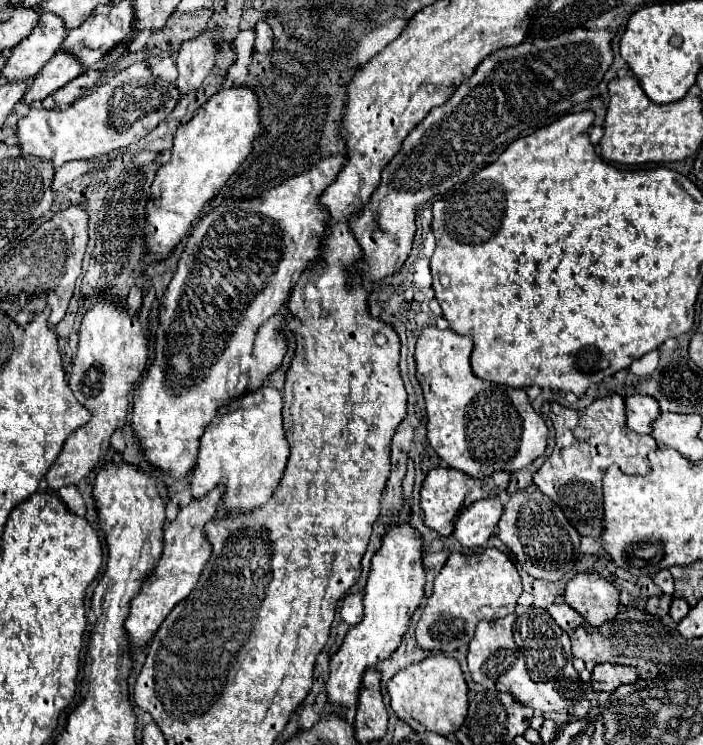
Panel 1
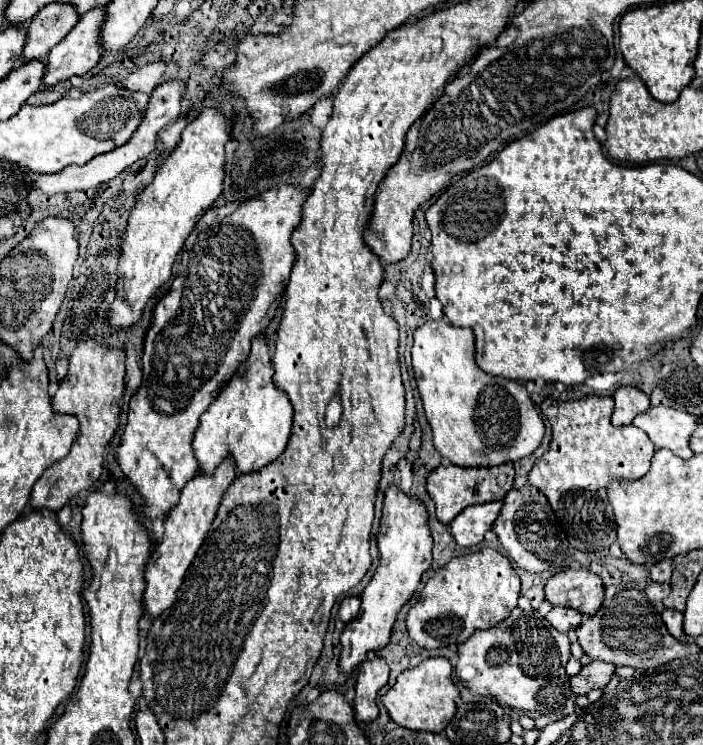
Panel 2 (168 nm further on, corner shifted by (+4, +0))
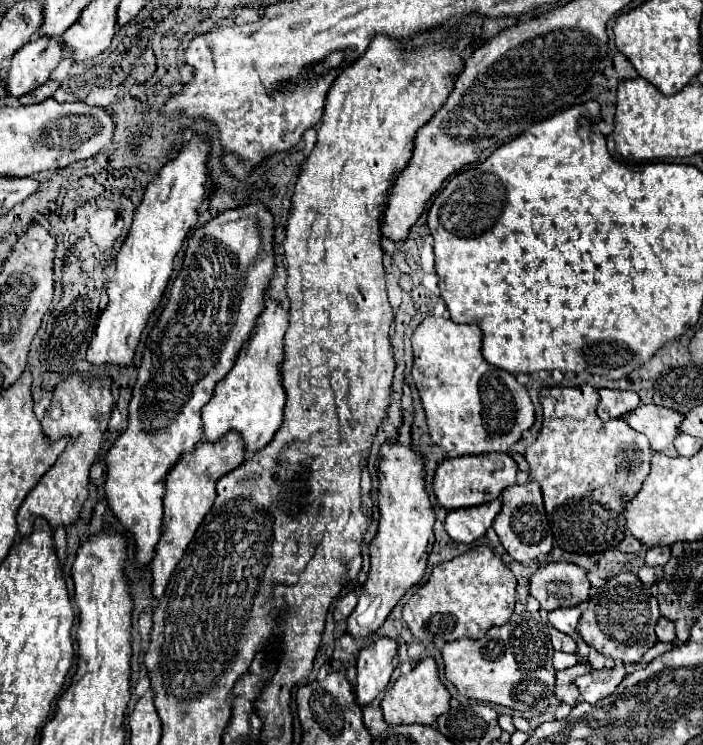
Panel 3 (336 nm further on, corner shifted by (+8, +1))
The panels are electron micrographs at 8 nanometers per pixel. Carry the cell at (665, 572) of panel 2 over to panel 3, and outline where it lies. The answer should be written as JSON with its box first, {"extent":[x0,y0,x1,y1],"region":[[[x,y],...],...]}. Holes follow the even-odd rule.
{"extent":[647,546,669,566],"region":[[[653,546],[647,550],[647,566],[665,566],[669,560],[669,546]]]}

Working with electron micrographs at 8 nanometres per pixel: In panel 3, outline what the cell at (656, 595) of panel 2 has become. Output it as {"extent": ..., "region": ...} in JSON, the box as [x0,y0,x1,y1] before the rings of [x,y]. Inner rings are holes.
{"extent":[639,566,663,586],"region":[[[641,566],[639,568],[639,578],[641,578],[641,582],[645,586],[651,586],[653,582],[657,582],[659,580],[659,574],[663,574],[661,568],[649,568],[649,566]]]}

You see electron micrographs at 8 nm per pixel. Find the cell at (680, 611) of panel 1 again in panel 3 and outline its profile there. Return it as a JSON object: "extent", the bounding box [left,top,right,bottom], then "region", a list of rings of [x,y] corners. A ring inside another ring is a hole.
{"extent":[655,618,675,642],"region":[[[661,618],[655,626],[655,636],[657,636],[657,642],[673,642],[675,640],[673,622],[667,618]]]}

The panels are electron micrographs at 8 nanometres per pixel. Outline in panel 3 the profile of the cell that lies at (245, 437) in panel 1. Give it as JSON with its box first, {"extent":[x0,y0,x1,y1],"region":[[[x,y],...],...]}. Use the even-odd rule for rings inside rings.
{"extent":[201,296,289,452],"region":[[[265,296],[265,308],[259,314],[255,328],[241,348],[235,366],[231,372],[217,384],[213,398],[203,406],[201,416],[203,416],[203,426],[205,426],[205,440],[215,440],[227,434],[229,430],[237,430],[243,440],[245,440],[245,450],[247,452],[259,452],[263,446],[267,446],[273,438],[273,434],[279,430],[281,420],[283,420],[283,408],[285,408],[285,390],[281,382],[281,362],[283,362],[283,336],[289,324],[289,312],[269,296]]]}

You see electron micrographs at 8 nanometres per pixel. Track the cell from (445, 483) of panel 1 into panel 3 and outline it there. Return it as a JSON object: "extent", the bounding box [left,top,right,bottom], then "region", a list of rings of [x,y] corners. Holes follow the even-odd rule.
{"extent":[435,452,517,510],"region":[[[487,452],[479,456],[457,456],[457,458],[447,458],[439,464],[435,472],[435,494],[437,500],[443,508],[455,510],[455,508],[469,508],[477,504],[491,502],[499,498],[499,494],[515,484],[517,476],[517,462],[505,454],[505,452]]]}

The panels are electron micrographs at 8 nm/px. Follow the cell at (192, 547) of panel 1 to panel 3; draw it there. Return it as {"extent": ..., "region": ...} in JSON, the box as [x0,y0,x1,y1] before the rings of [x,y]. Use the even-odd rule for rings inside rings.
{"extent":[151,430,245,596],"region":[[[231,430],[223,438],[215,442],[199,442],[195,444],[195,450],[189,454],[183,454],[179,462],[173,466],[173,470],[167,474],[165,480],[165,516],[163,516],[163,534],[157,546],[155,560],[151,562],[153,572],[153,594],[161,596],[179,558],[185,554],[187,544],[195,536],[197,526],[203,522],[205,514],[211,510],[215,500],[215,484],[221,476],[241,466],[245,460],[245,444],[243,438]]]}

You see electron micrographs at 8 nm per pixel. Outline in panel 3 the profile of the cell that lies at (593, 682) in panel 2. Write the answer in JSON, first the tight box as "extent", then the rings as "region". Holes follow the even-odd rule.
{"extent":[555,664,591,706],"region":[[[575,664],[567,670],[559,670],[557,672],[557,680],[555,680],[555,698],[563,704],[569,704],[569,706],[575,706],[577,704],[577,690],[575,690],[575,678],[581,676],[581,674],[587,674],[591,672],[591,666],[587,664]]]}

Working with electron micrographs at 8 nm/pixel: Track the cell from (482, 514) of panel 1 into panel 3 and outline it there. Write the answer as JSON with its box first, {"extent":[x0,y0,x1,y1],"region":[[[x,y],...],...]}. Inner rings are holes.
{"extent":[445,500,501,542],"region":[[[493,500],[487,504],[479,504],[479,506],[471,506],[471,508],[459,508],[459,510],[451,510],[447,514],[447,522],[445,528],[449,532],[449,536],[455,542],[473,542],[481,536],[485,536],[487,528],[493,524],[493,520],[497,518],[501,510],[501,502]]]}

